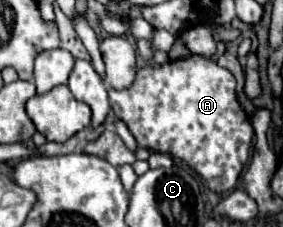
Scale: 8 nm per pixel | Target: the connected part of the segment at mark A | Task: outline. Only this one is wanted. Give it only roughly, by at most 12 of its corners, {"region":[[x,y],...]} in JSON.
{"region":[[200,55],[108,89],[140,147],[234,189],[254,129]]}

